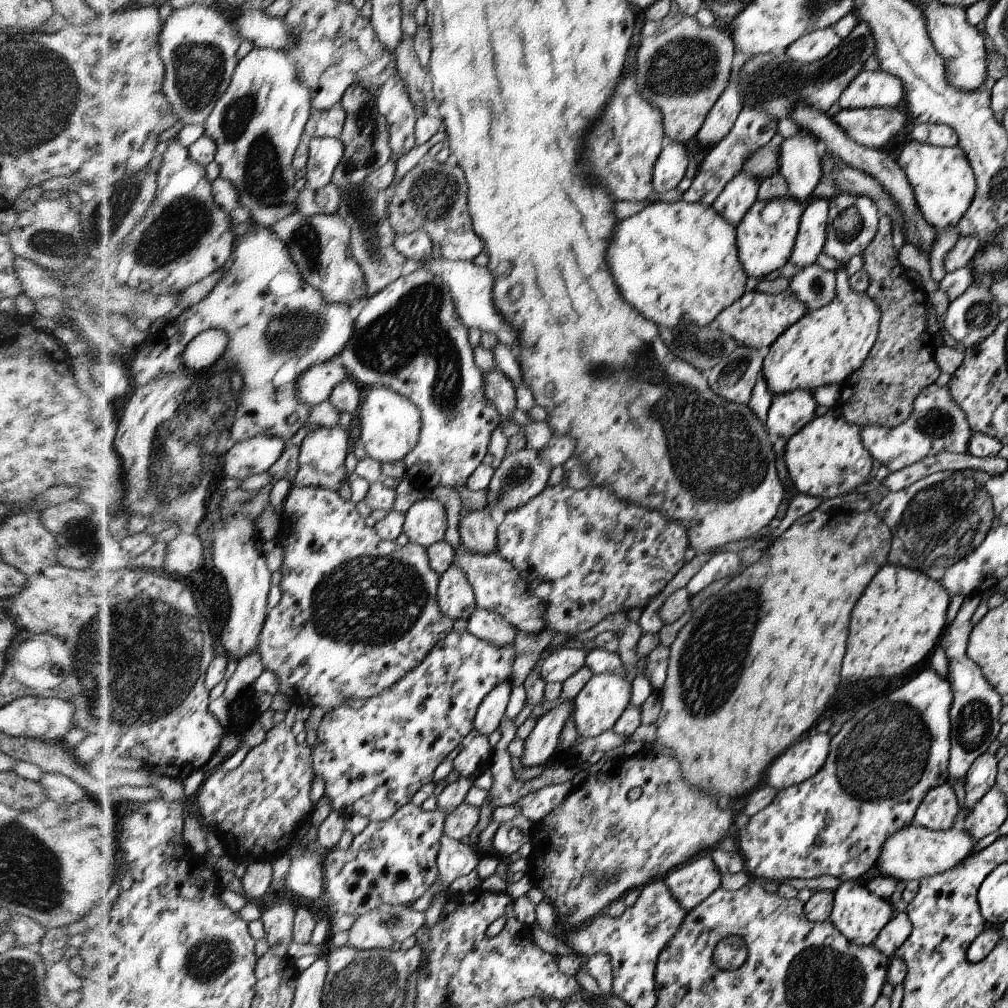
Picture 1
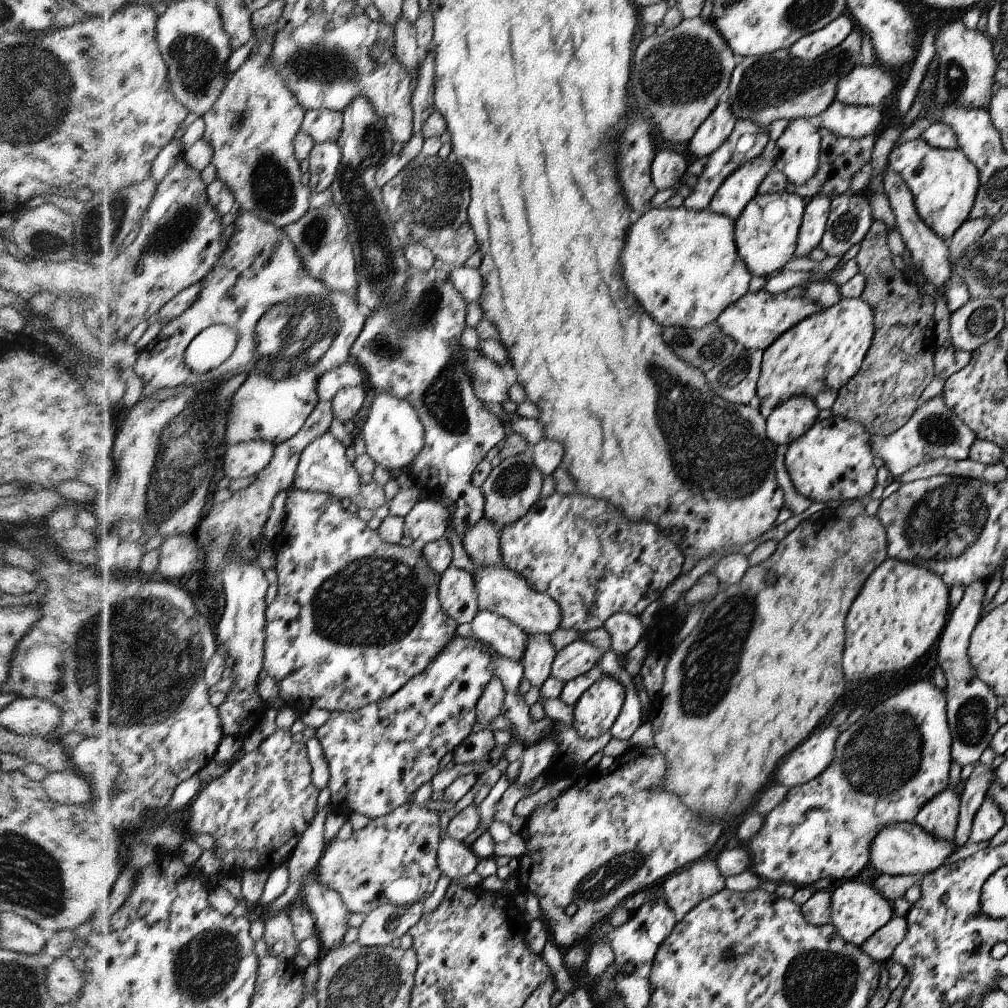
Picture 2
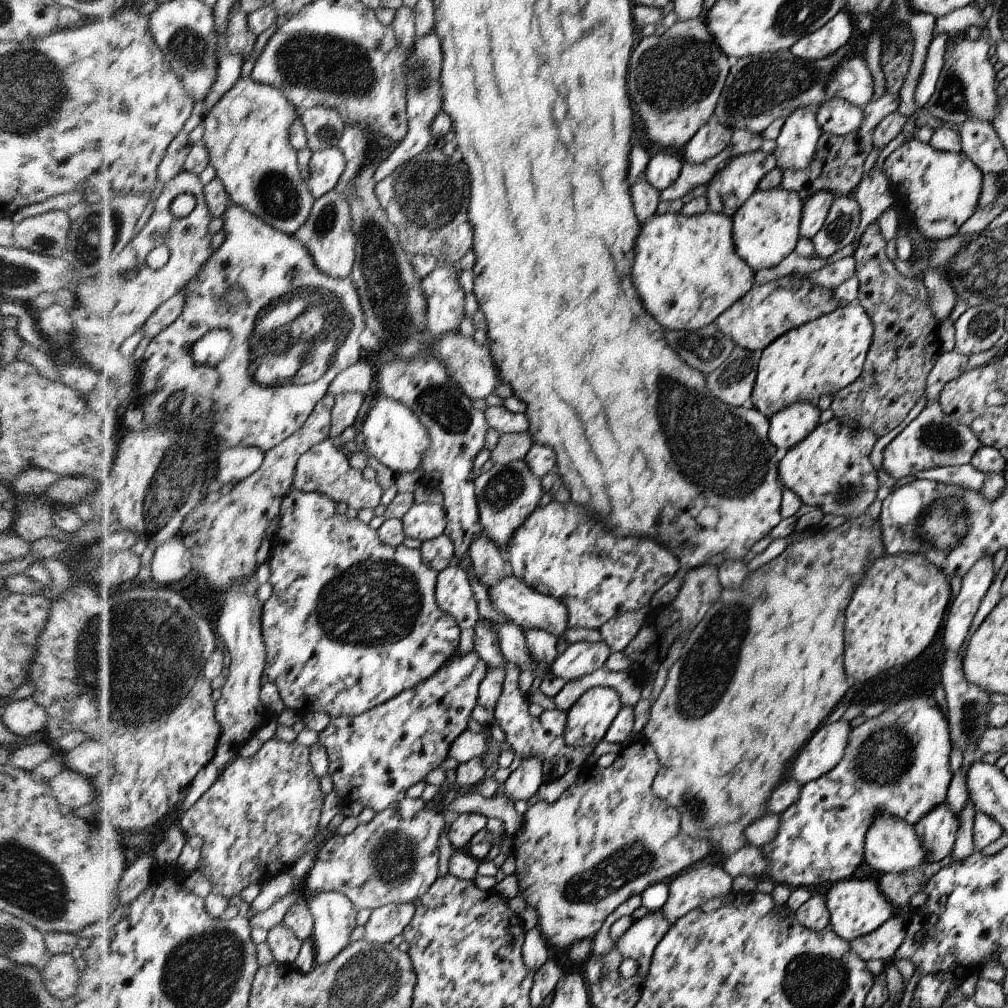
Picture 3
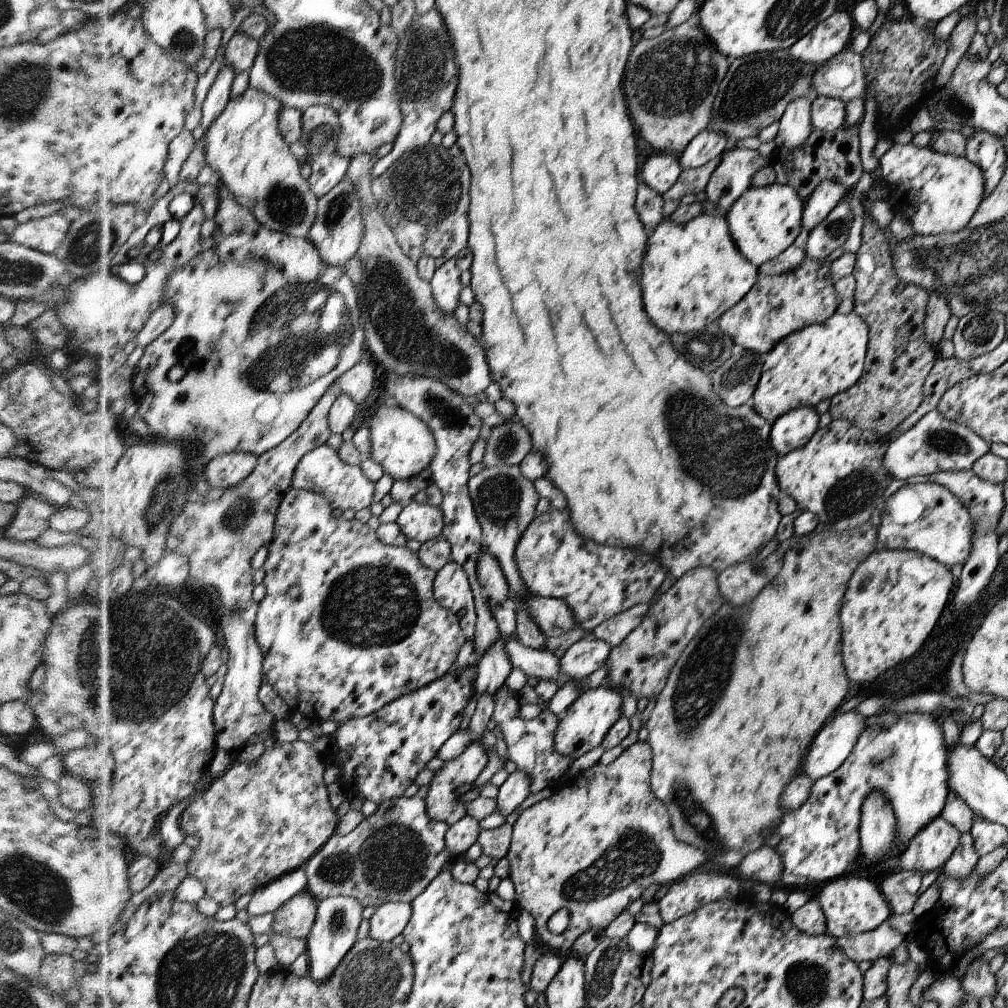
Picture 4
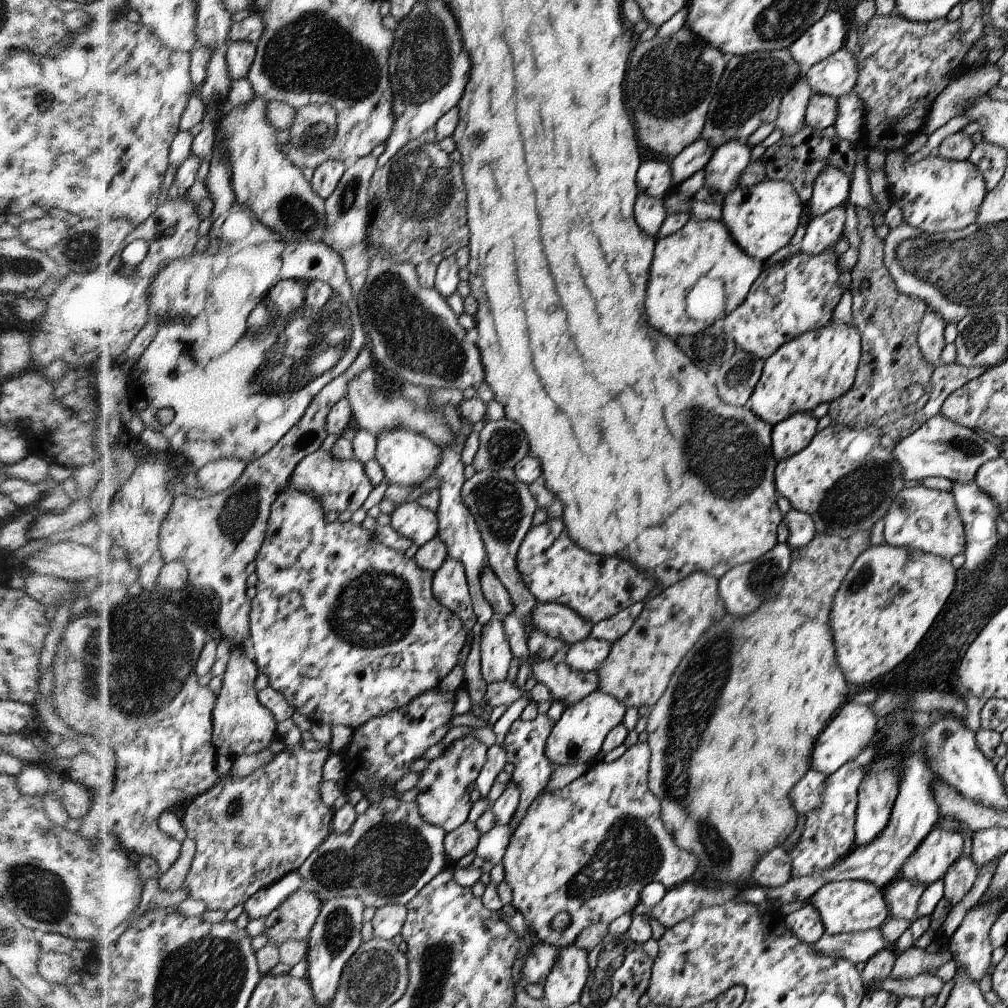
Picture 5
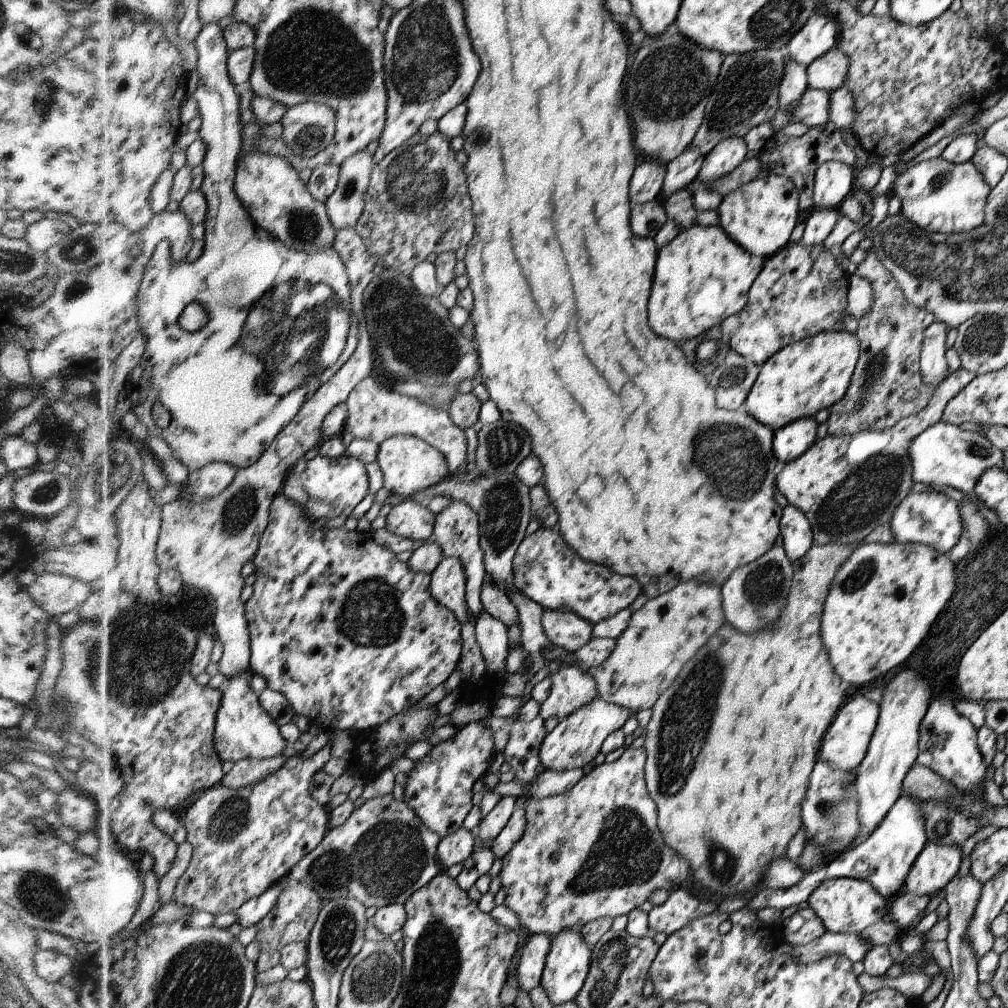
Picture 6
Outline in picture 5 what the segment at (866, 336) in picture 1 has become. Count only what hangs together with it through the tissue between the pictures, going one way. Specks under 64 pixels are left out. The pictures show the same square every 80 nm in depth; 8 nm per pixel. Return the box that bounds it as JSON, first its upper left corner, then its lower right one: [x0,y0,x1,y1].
[748,323,863,426]

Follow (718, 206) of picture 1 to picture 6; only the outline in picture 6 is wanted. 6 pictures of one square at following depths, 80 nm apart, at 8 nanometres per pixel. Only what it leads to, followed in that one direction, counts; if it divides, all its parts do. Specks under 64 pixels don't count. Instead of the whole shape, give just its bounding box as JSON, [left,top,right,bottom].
[698,135,748,185]

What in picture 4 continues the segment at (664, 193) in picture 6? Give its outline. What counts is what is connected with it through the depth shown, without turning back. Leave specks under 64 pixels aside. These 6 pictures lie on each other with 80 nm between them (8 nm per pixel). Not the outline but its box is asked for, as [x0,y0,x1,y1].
[677,124,730,172]

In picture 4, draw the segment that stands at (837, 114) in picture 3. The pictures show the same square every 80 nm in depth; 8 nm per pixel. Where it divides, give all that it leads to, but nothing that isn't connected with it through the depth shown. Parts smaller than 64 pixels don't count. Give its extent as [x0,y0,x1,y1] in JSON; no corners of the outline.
[811,96,845,131]

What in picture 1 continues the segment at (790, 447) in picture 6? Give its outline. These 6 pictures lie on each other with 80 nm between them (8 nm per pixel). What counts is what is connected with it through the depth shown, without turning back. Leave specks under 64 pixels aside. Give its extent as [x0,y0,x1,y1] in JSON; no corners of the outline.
[768,390,816,441]

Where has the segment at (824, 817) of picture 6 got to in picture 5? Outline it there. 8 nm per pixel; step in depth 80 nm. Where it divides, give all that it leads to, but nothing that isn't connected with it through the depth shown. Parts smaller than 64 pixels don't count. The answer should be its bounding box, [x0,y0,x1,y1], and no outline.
[794,769,829,816]

